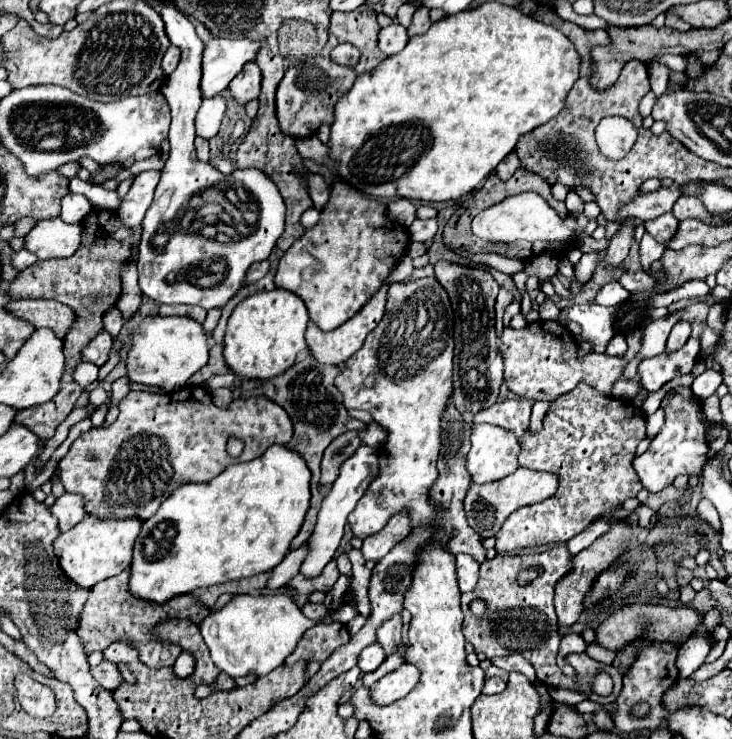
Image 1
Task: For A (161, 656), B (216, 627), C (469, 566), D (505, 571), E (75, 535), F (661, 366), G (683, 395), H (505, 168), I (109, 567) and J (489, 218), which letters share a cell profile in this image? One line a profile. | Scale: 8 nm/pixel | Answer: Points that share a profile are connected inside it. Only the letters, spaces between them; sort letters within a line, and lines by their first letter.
A
B
C
D
E I
F
G
H
J

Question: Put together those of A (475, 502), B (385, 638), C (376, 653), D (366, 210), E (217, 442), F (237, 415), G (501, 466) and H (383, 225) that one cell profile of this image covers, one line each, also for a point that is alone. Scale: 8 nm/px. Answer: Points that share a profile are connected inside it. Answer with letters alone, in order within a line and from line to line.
A
B
C
D H
E F
G

